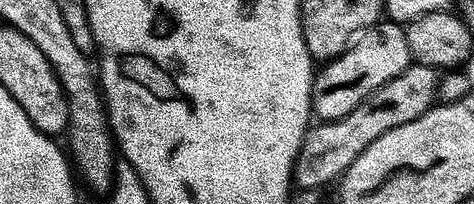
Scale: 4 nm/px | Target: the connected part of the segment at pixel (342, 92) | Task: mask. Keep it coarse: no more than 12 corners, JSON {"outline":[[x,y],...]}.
{"outline":[[402,25],[370,28],[320,69],[313,111],[342,120],[411,66]]}

